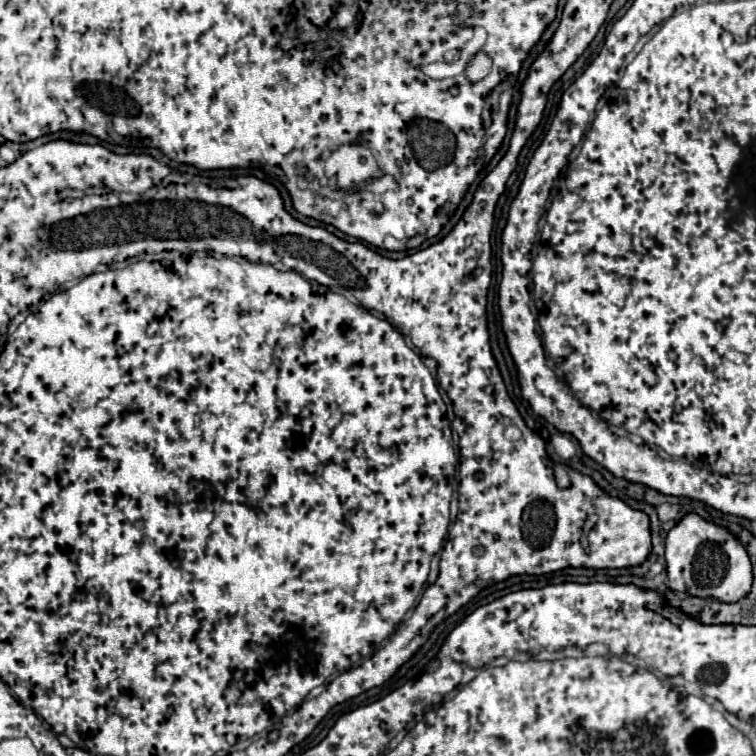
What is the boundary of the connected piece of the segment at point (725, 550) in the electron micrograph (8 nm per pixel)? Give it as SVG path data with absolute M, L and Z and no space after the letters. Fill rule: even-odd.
M694 512L686 514L668 532L666 570L672 590L702 598L710 596L720 602L738 602L750 592L752 586L752 564L740 540L728 528L706 522Z

